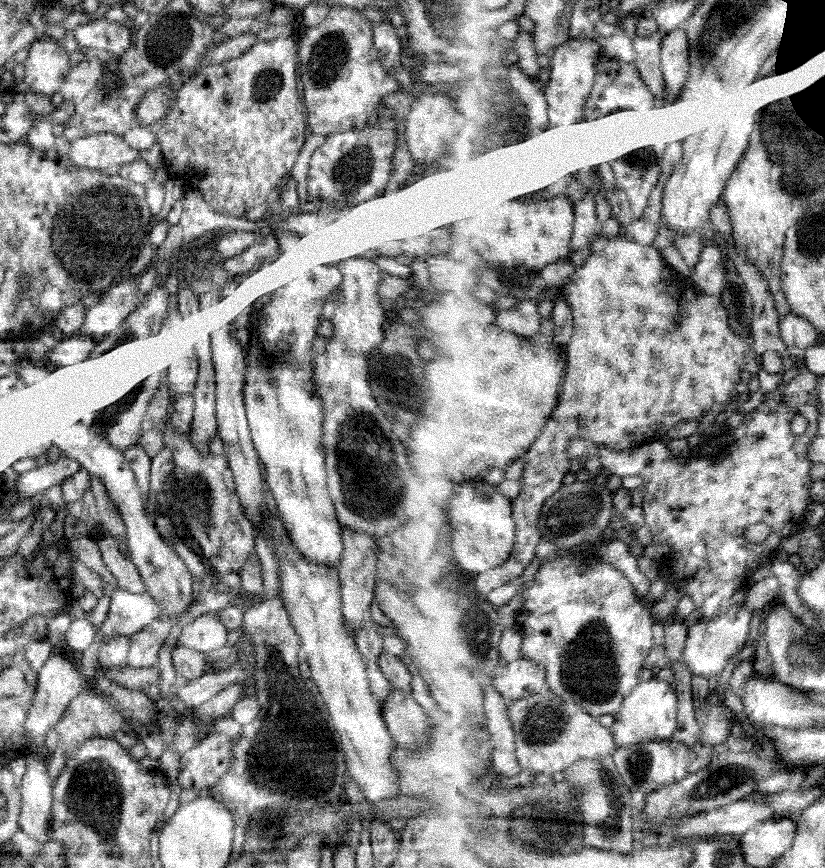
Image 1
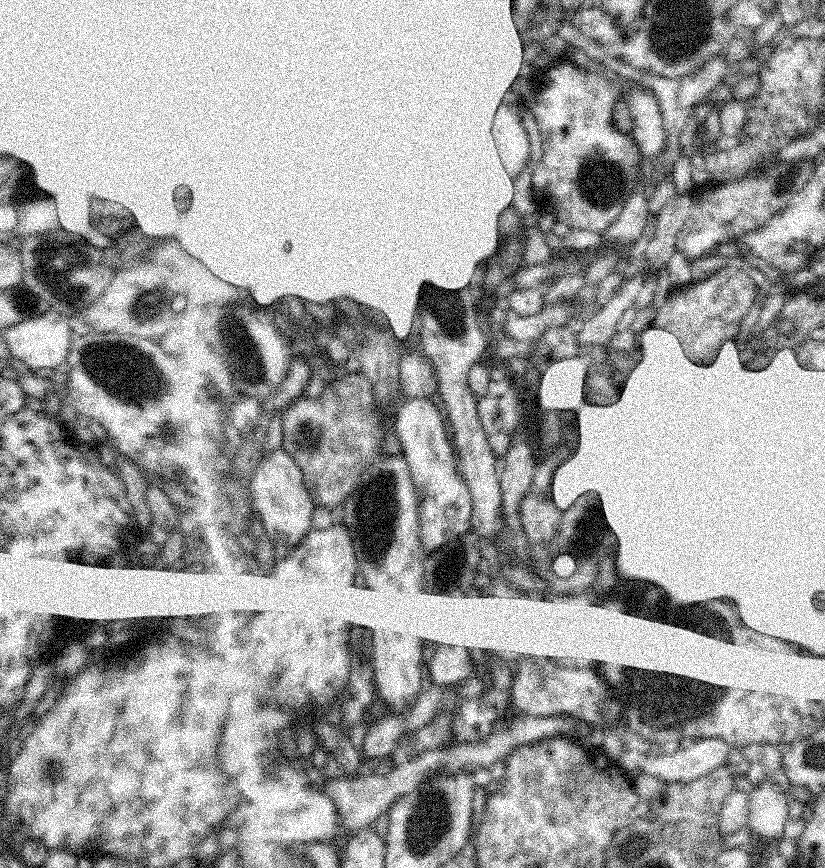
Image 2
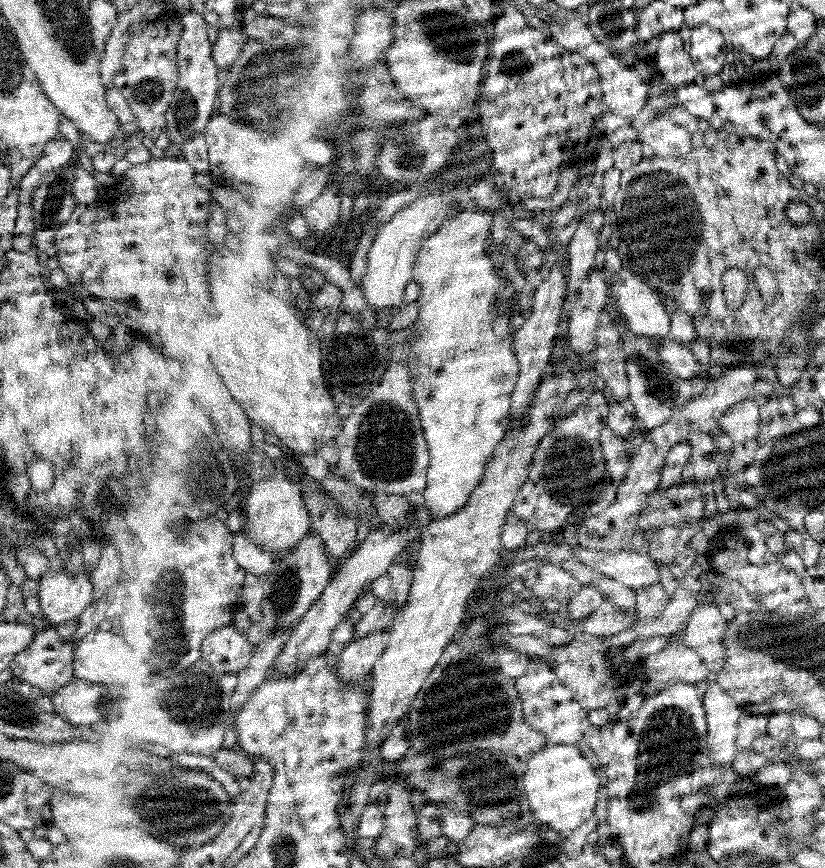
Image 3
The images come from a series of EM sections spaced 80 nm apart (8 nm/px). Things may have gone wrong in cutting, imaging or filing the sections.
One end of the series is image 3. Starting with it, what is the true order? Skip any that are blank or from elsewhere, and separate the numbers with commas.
3, 1, 2

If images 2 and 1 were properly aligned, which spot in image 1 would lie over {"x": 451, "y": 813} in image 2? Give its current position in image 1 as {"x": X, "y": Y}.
{"x": 322, "y": 177}

